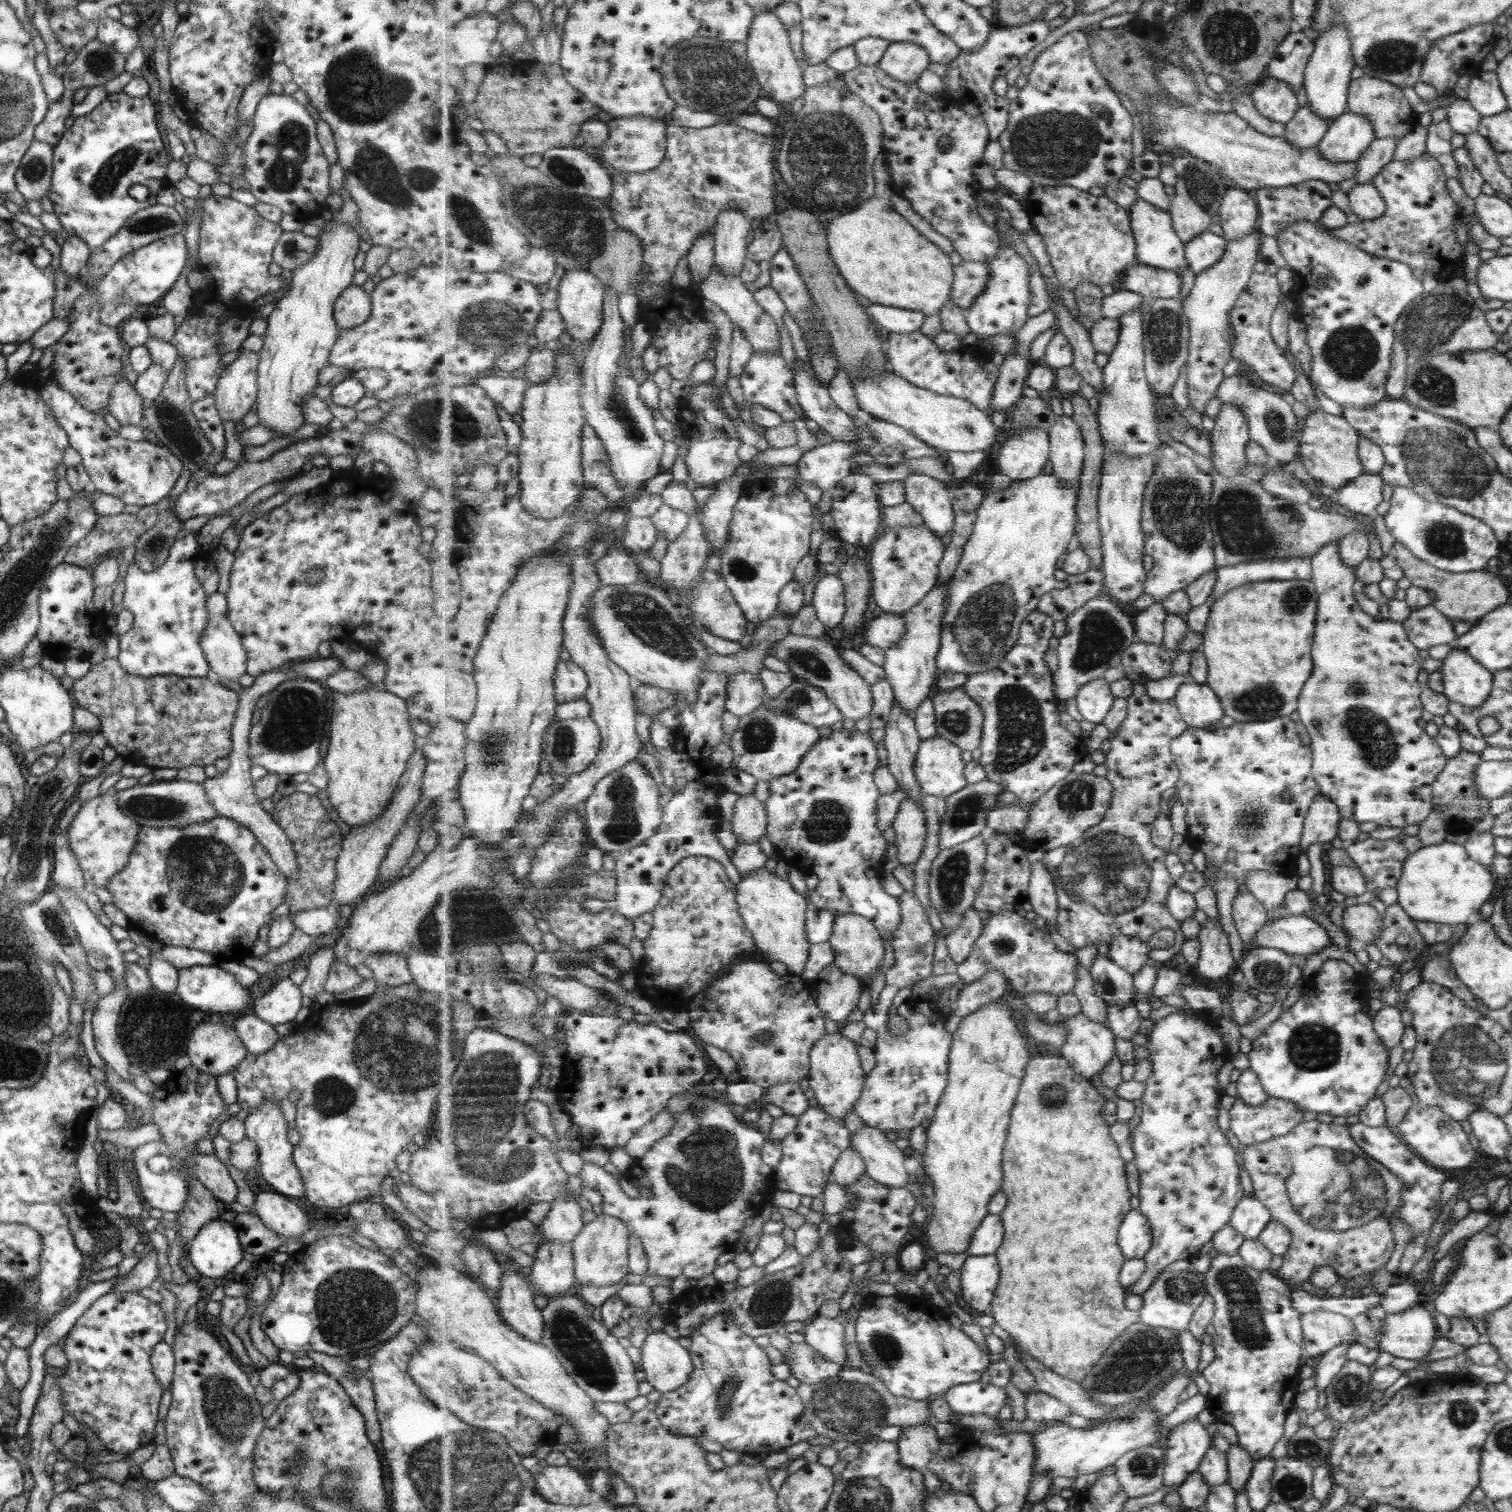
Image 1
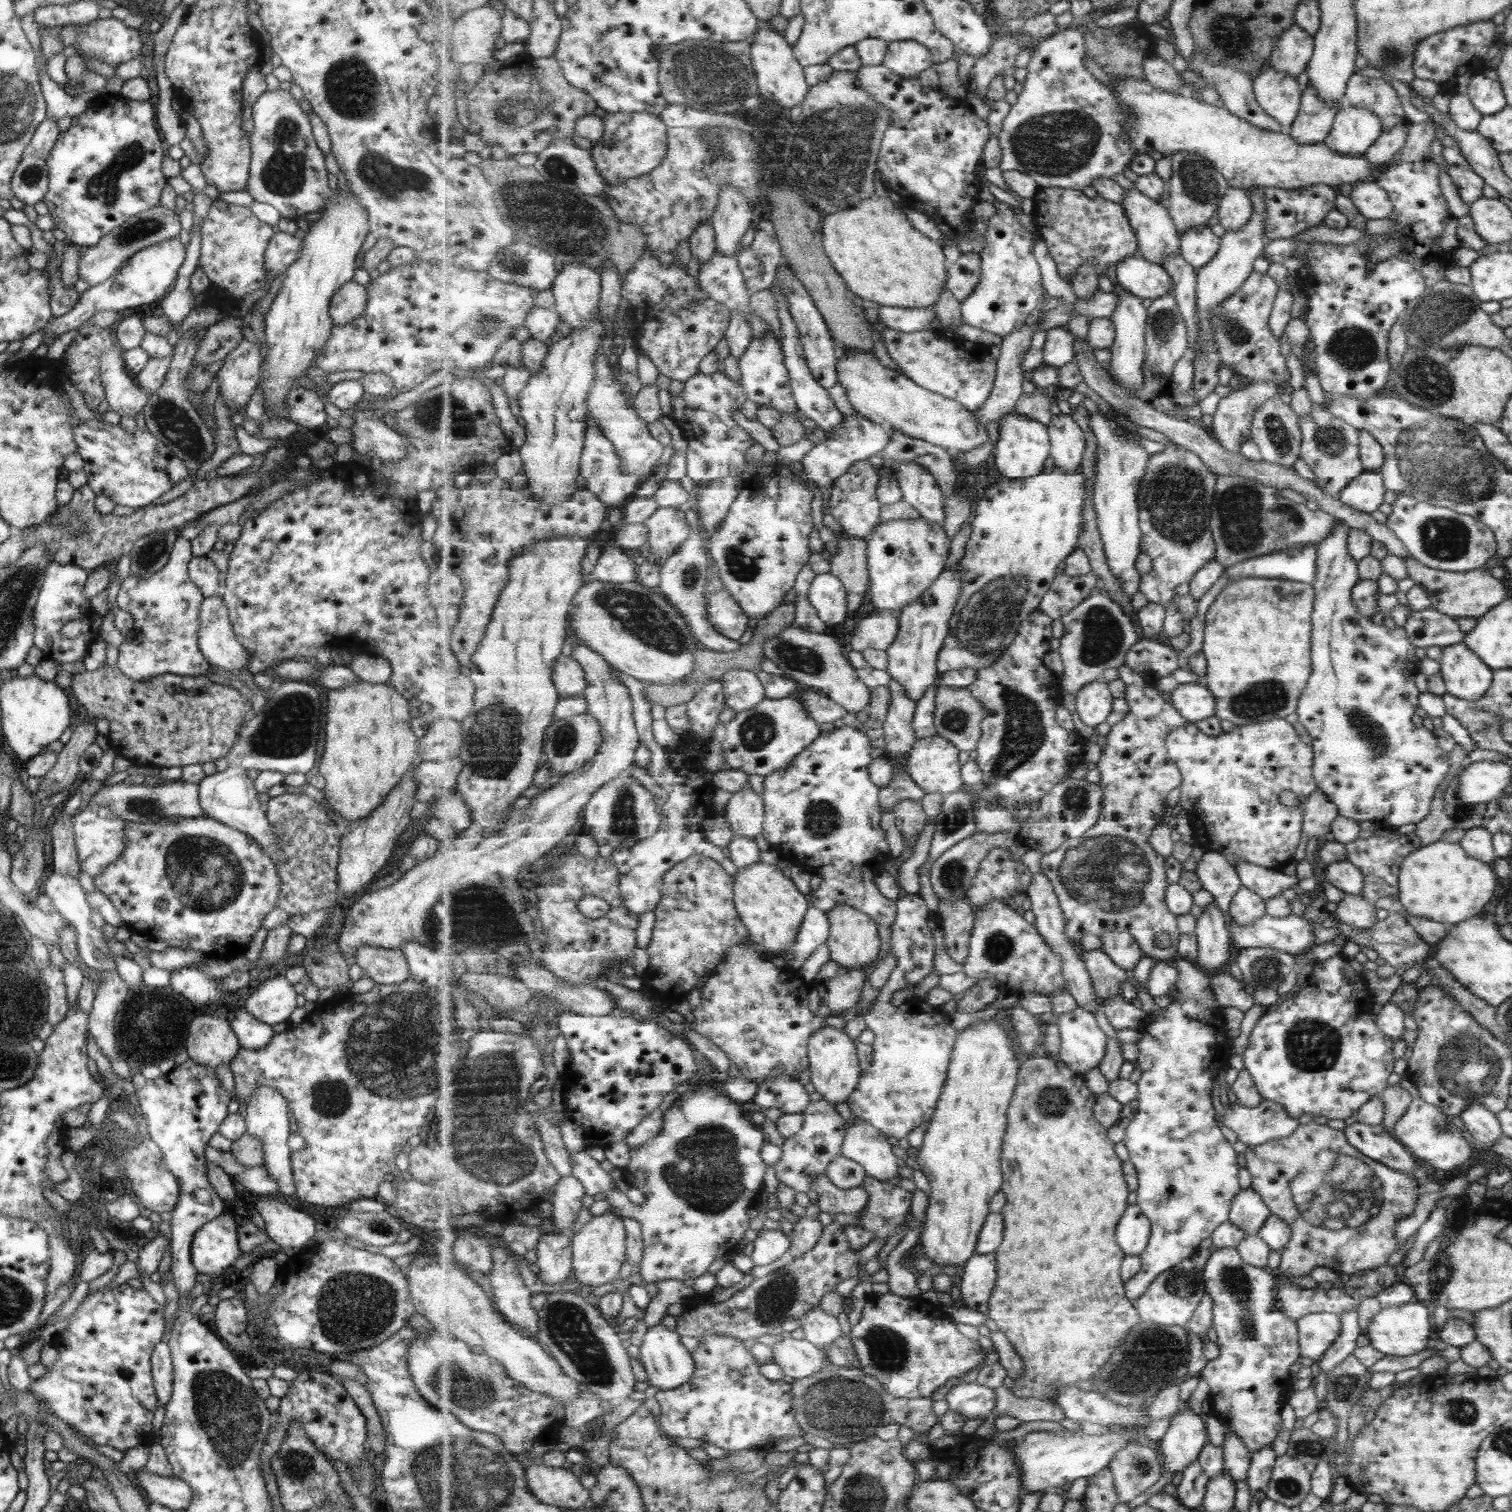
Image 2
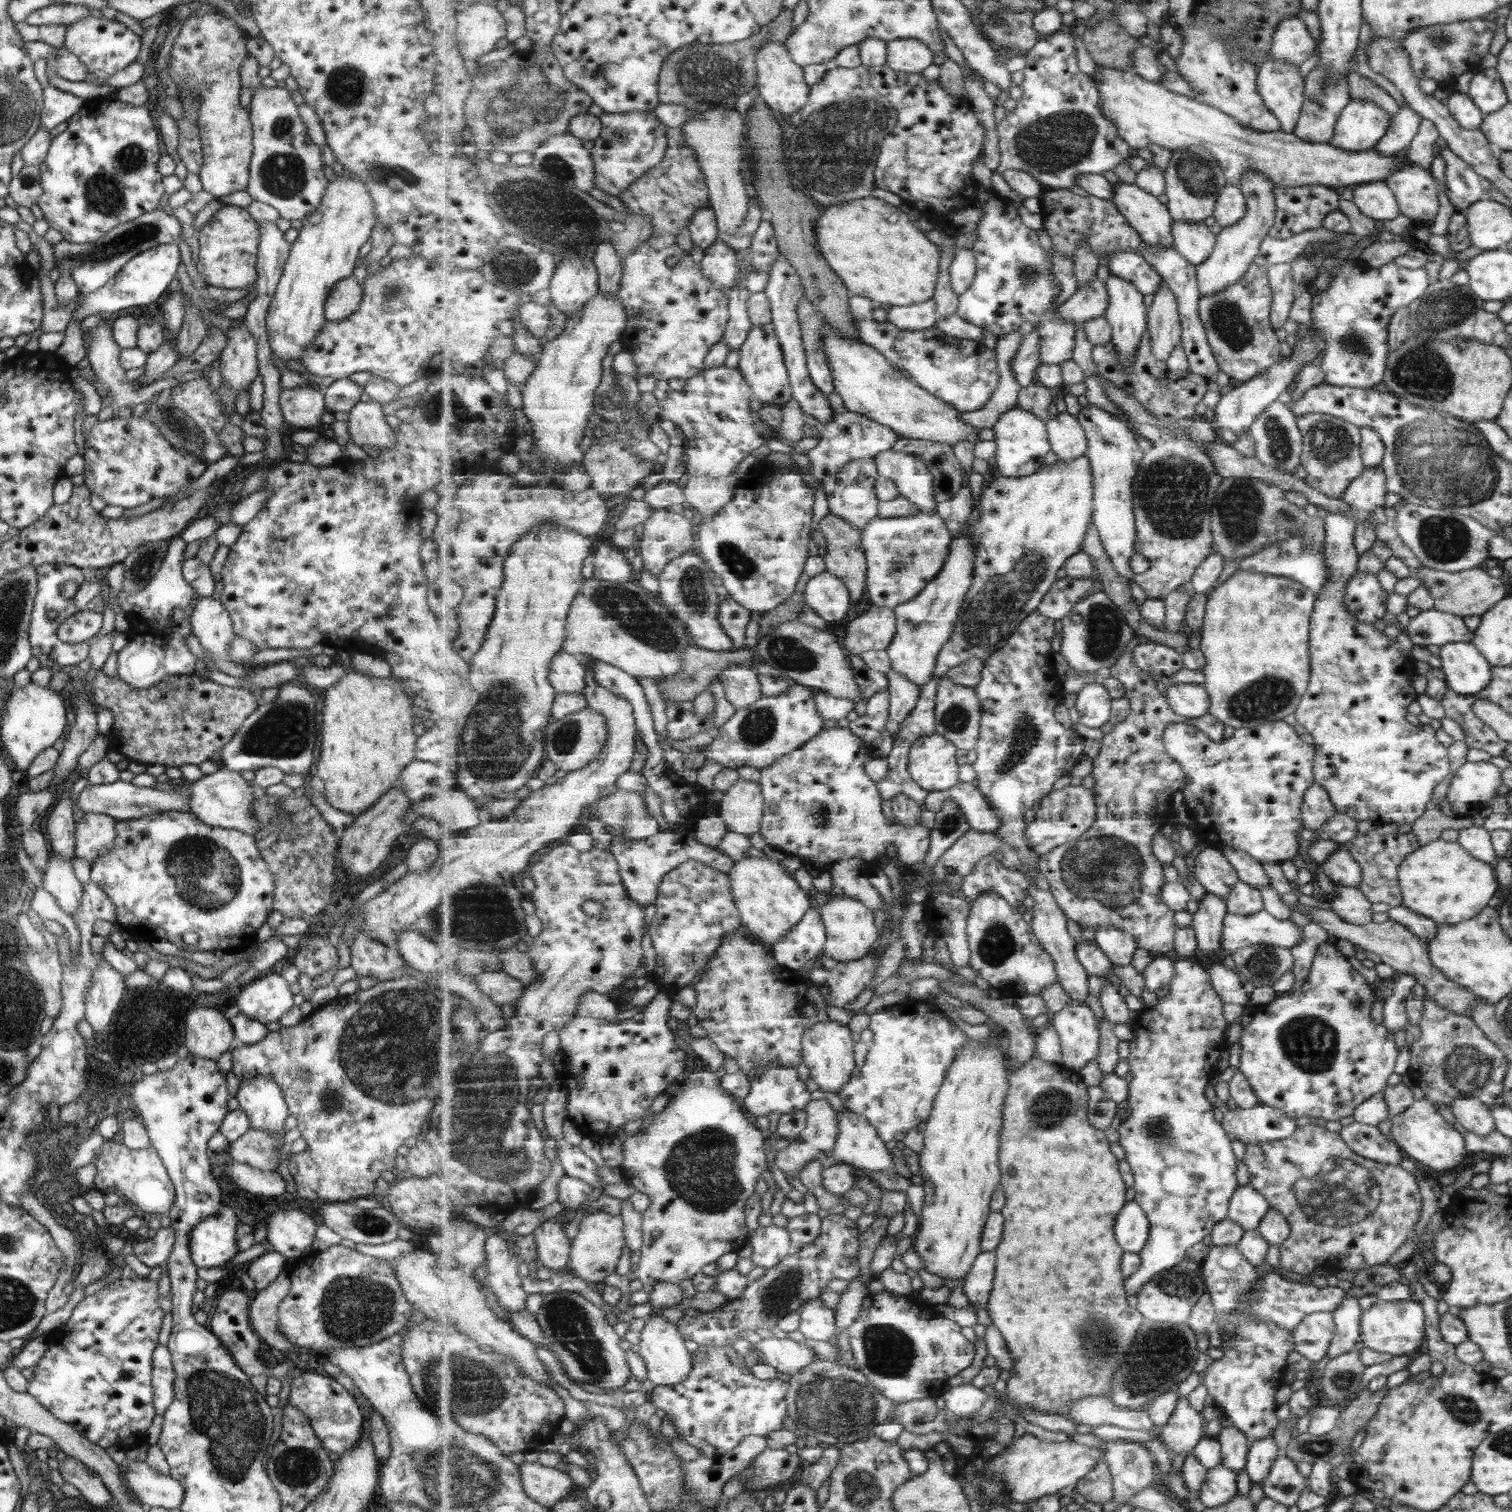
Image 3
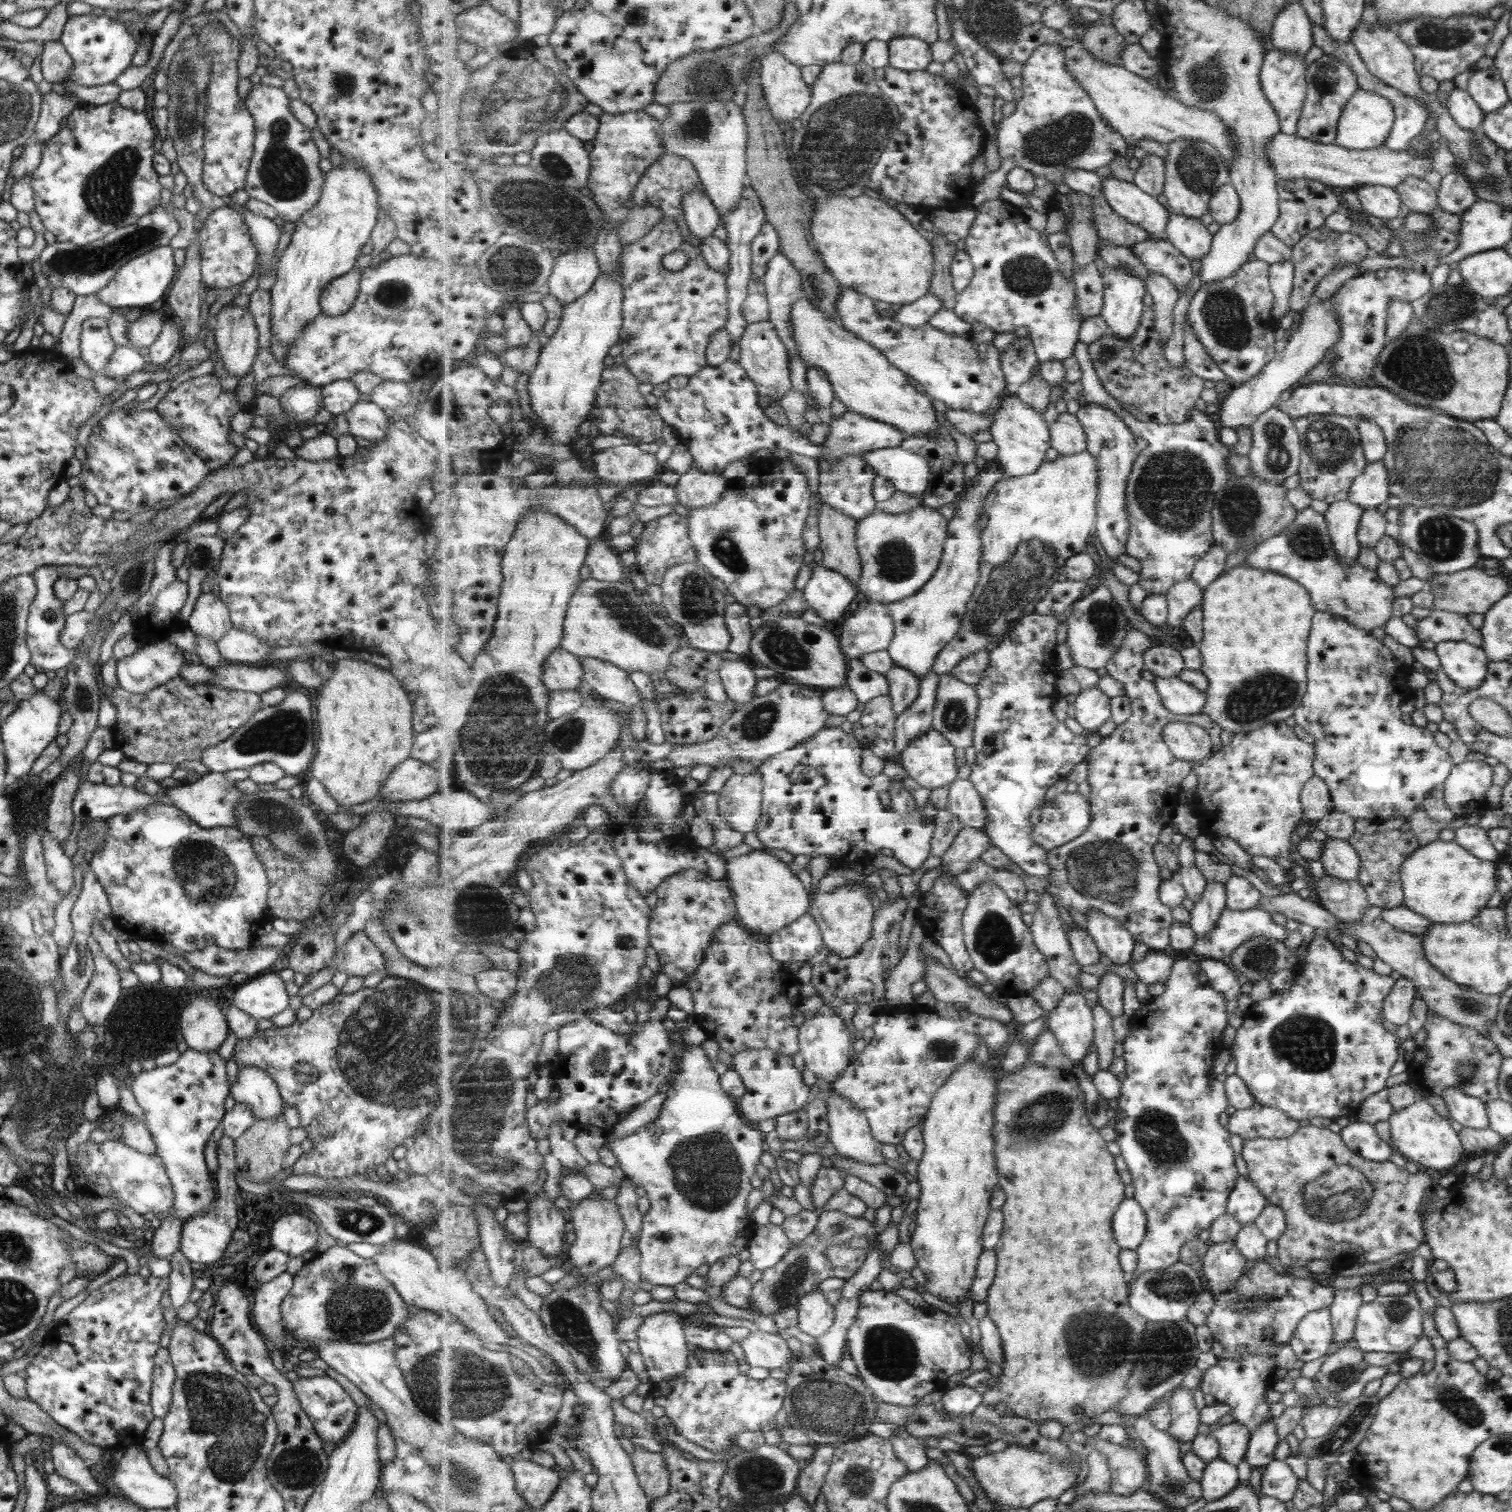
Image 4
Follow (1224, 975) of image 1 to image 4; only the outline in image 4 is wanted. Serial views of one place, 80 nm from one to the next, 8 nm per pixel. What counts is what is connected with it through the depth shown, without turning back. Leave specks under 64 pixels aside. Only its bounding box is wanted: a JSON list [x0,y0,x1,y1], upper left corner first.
[1187,882,1228,939]

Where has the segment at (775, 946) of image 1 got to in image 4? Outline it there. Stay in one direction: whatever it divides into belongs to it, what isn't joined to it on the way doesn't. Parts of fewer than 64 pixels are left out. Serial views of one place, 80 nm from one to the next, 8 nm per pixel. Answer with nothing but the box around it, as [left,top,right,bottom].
[726,847,812,936]

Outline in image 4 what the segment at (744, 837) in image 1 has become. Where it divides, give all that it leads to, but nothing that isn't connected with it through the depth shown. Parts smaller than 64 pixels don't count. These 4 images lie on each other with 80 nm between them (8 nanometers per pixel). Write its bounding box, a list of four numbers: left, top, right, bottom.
[720,768,764,832]

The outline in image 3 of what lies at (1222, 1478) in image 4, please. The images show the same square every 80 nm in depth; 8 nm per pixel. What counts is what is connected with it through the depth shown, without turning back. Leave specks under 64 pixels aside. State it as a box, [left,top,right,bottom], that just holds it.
[1199,1463,1237,1508]

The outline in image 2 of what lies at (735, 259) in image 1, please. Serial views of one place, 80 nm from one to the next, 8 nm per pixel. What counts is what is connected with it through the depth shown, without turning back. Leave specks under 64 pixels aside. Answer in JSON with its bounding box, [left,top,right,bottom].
[710,186,753,258]

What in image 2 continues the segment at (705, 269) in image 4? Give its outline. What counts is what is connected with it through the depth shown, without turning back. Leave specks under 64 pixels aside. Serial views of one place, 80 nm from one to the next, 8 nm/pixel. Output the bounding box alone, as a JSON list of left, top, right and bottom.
[622,250,731,383]

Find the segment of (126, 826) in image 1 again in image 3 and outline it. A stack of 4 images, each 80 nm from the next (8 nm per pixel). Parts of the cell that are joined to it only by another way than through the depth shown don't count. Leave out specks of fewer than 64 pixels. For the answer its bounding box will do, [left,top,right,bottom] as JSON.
[74,812,115,866]

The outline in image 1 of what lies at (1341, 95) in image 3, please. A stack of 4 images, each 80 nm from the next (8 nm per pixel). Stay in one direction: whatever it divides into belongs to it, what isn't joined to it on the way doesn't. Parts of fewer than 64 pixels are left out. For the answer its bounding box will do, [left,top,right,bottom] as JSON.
[1283,104,1328,148]

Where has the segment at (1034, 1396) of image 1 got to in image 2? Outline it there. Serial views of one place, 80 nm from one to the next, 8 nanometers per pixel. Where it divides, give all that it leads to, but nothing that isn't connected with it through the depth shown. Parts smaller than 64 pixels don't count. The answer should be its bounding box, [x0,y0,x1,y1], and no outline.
[979,1385,1065,1436]

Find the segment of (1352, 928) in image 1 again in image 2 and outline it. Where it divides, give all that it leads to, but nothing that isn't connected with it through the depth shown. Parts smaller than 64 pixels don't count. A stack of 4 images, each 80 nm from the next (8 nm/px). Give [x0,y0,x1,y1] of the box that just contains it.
[1334,893,1377,929]

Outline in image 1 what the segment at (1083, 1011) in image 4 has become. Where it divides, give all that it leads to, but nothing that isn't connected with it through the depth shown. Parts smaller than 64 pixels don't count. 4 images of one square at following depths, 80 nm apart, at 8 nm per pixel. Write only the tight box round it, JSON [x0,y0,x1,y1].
[1060,1013,1117,1080]

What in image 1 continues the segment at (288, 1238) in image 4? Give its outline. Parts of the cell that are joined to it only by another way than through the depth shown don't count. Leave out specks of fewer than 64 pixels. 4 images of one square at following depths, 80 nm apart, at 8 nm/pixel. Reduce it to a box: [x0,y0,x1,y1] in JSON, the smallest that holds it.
[252,1190,313,1236]

